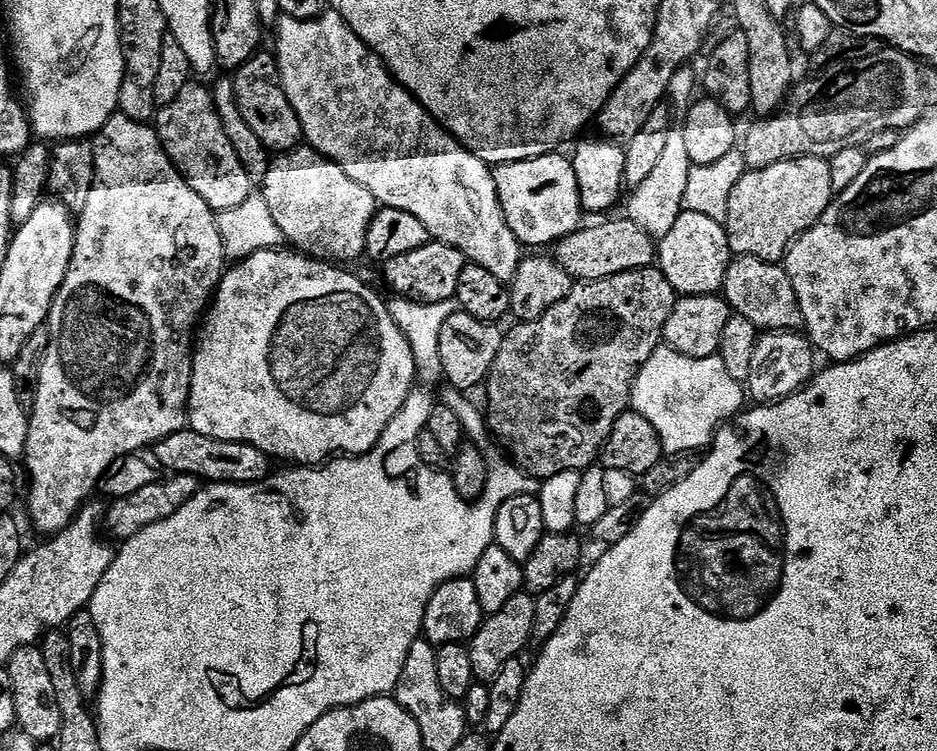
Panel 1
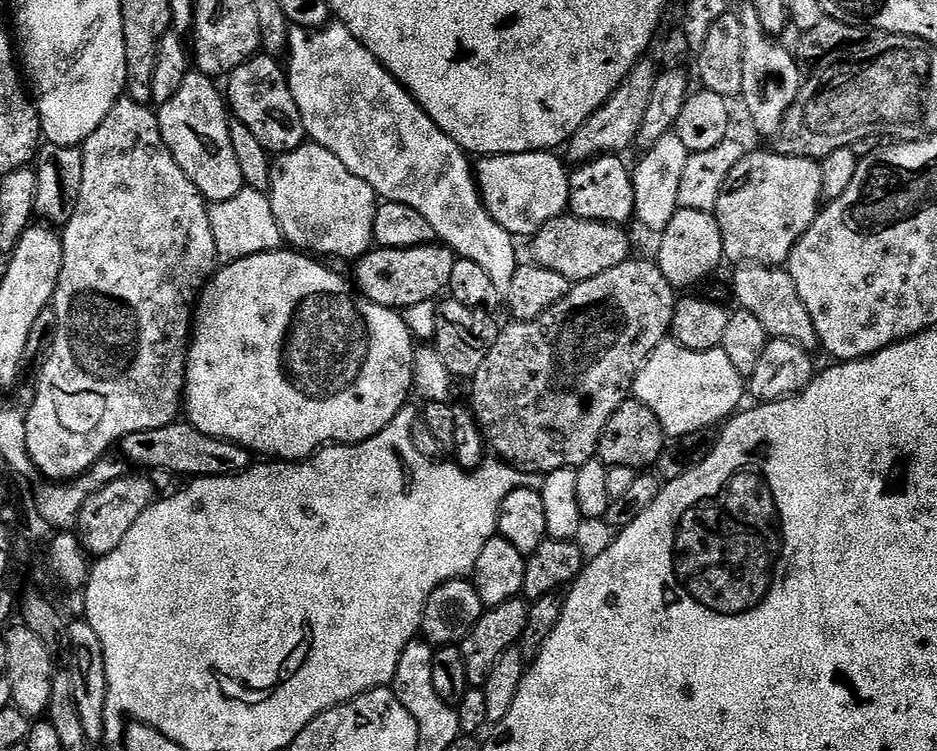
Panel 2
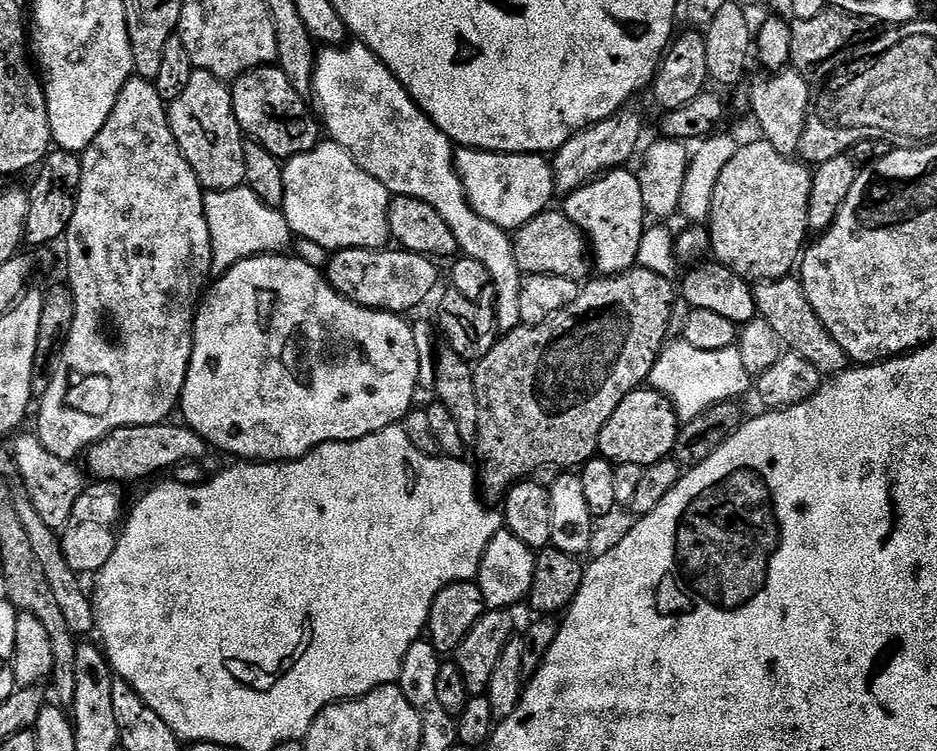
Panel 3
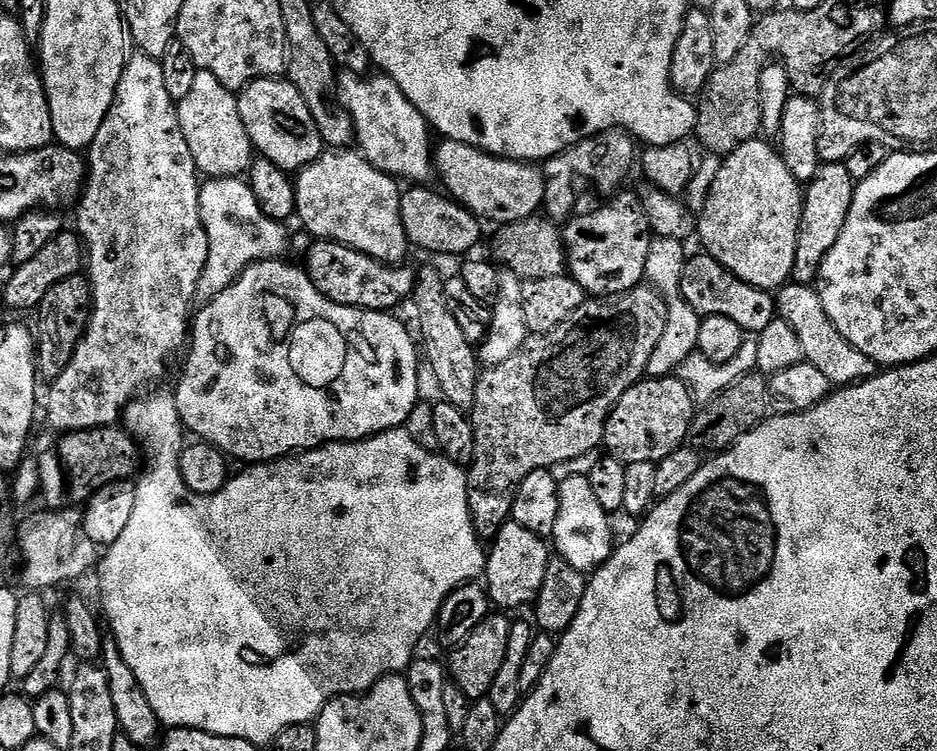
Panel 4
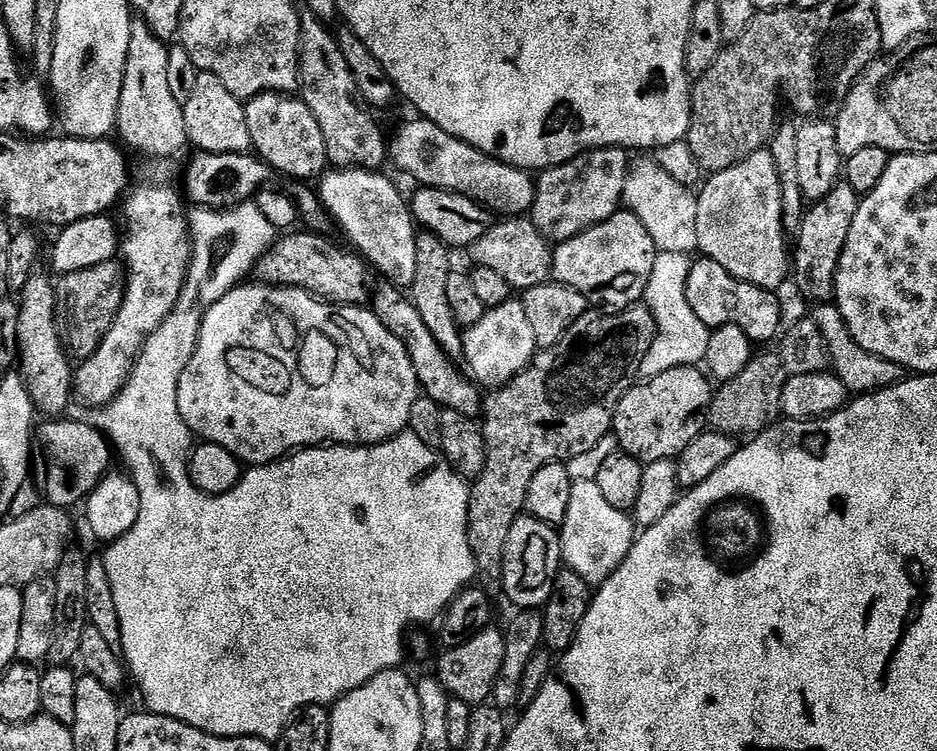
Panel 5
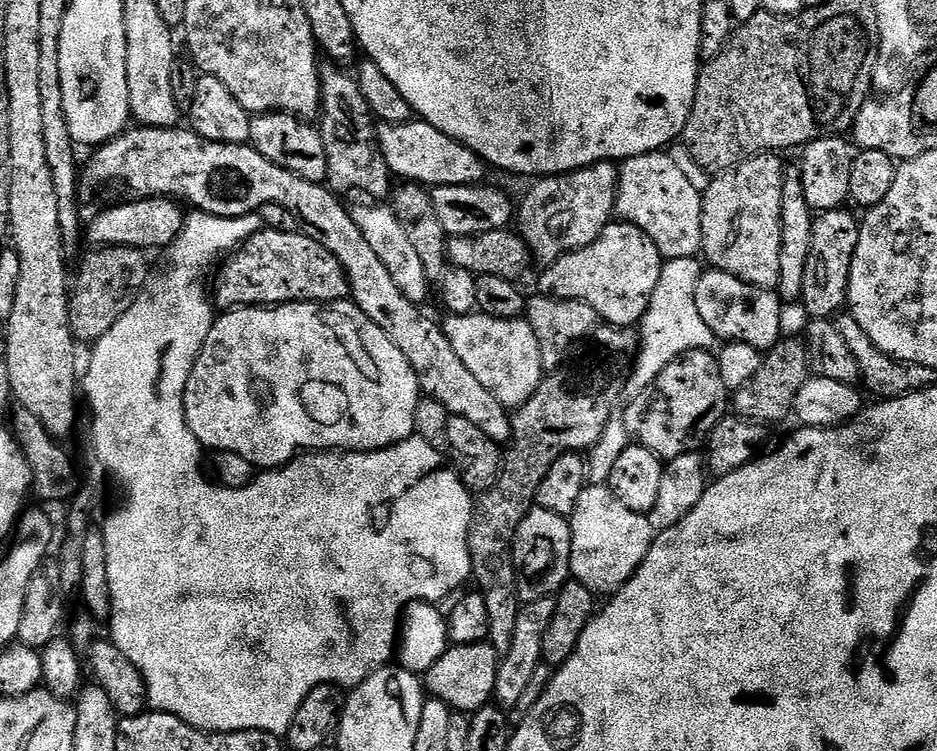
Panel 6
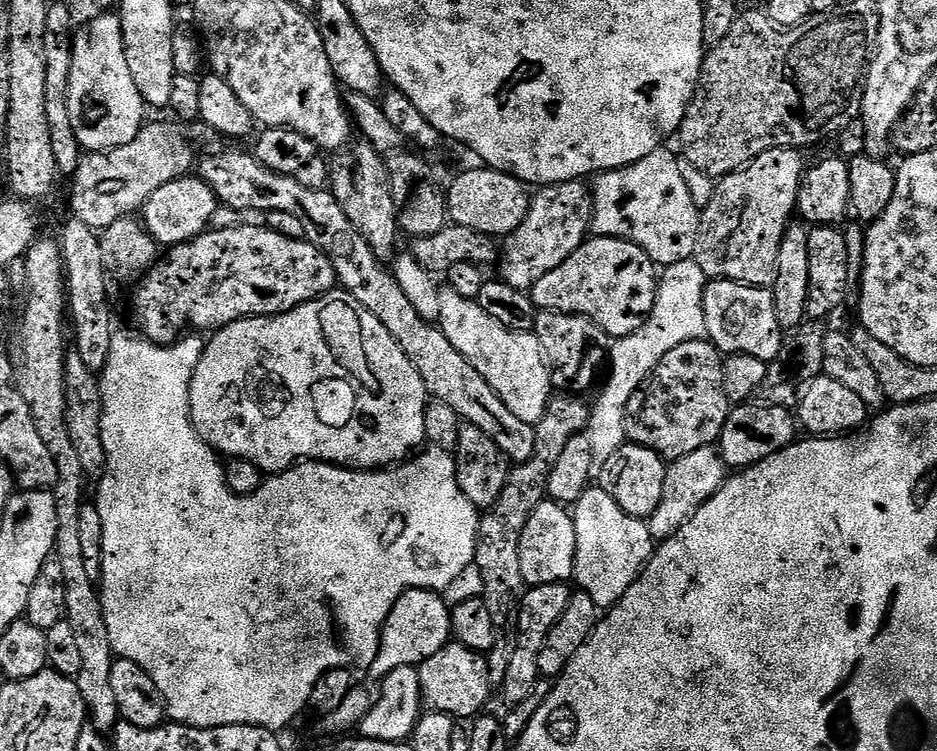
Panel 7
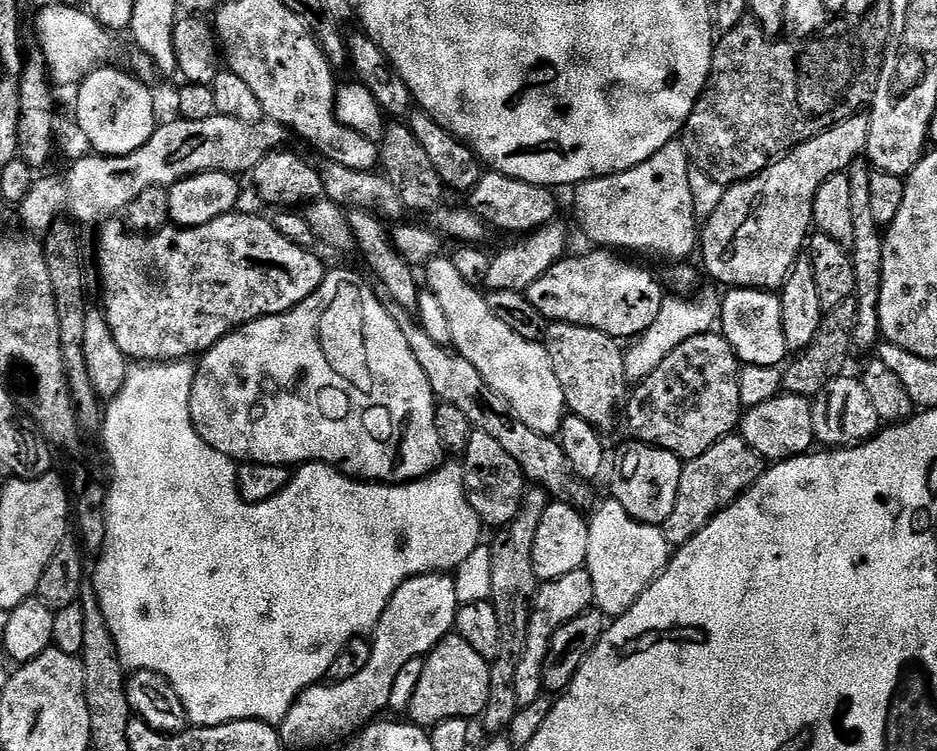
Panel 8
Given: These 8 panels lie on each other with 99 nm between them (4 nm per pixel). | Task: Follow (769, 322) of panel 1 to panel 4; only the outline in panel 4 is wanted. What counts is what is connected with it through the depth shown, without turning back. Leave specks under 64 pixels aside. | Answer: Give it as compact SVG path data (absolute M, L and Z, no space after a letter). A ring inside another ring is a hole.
M789 282L775 293L775 298L779 319L793 328L802 344L803 359L815 366L820 373L826 374L826 378L830 378L834 386L859 384L860 381L877 375L878 365L866 358L862 350L854 350L854 346L850 346L850 342L846 342L846 338L838 334L838 326L830 322L815 287Z

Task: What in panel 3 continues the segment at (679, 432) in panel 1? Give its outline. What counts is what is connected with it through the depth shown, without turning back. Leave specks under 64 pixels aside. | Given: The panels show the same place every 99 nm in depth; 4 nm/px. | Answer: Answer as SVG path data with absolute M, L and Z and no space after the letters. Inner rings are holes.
M683 338L674 340L660 349L647 383L671 402L681 422L698 418L719 404L739 401L739 396L750 392L754 378L746 372L736 346L726 350L698 350L698 346L690 346Z

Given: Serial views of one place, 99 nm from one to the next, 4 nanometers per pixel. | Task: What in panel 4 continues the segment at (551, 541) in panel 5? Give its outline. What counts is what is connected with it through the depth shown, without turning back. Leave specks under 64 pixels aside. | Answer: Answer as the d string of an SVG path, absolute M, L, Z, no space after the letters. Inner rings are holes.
M514 523L503 524L494 539L491 541L492 549L486 552L486 563L482 573L483 579L488 579L486 591L489 601L496 604L497 609L520 608L523 604L531 605L536 595L542 590L542 578L546 578L546 566L550 559L550 544L547 539L538 534L530 534L526 526Z

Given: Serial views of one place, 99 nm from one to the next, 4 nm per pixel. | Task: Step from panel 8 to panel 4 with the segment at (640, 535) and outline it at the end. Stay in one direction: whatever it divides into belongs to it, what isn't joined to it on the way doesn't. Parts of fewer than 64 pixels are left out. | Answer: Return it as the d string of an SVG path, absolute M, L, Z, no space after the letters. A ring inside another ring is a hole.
M587 476L572 477L560 484L560 505L558 522L554 522L554 534L551 543L558 551L559 559L570 562L574 570L591 574L609 560L614 551L612 544L612 524L609 513L598 506L598 498L590 487Z

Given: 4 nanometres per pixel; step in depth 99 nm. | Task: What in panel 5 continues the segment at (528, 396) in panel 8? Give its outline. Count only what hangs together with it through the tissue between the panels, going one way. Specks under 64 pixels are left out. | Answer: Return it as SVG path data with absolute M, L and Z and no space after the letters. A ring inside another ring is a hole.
M520 298L508 300L497 308L487 309L482 322L474 322L474 326L470 326L463 337L463 363L468 363L467 371L471 379L488 390L501 388L503 384L511 382L522 369L527 368L538 351L534 326L530 326L530 318L526 318L524 302Z

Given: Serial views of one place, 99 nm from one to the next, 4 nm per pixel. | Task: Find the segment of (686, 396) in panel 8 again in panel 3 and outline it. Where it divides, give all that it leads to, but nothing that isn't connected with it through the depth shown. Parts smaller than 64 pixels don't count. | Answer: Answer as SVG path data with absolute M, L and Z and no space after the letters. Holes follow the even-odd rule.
M641 386L626 394L622 402L618 402L618 410L614 410L606 426L602 426L598 452L603 459L609 460L614 466L633 464L645 469L654 462L672 456L681 427L682 422L676 417L671 402L651 386Z

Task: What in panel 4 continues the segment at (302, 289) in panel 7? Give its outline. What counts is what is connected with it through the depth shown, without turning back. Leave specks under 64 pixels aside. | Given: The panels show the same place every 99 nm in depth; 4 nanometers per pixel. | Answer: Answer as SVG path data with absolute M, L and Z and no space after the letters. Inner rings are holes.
M316 240L308 248L308 257L302 261L302 267L308 273L310 282L330 302L341 304L347 308L364 308L367 312L391 313L404 299L411 297L416 290L416 272L394 264L383 264L380 260L370 258L345 244L336 244L332 240Z

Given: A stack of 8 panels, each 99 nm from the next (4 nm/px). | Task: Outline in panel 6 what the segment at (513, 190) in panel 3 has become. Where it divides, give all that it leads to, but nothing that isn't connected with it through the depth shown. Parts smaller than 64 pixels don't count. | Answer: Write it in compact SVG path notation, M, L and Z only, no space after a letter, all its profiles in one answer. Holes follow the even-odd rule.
M413 118L401 124L381 123L377 127L376 137L382 158L386 158L386 166L392 171L393 177L401 181L441 188L479 184L485 179L486 165L477 152L472 152L460 140L442 134L442 130L427 124L425 120Z

